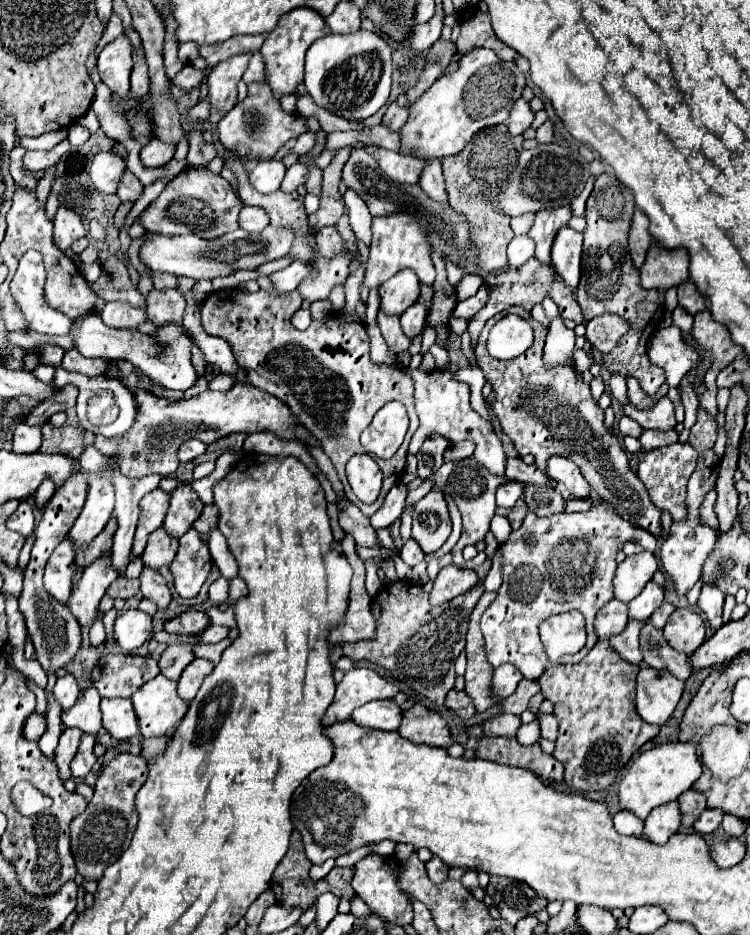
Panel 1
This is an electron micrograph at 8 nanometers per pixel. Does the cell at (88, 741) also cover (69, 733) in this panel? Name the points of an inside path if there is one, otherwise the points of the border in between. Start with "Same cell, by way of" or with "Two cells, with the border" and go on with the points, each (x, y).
Two cells, with the border (72, 778), (70, 764), (72, 763), (74, 756), (78, 753), (83, 734)

